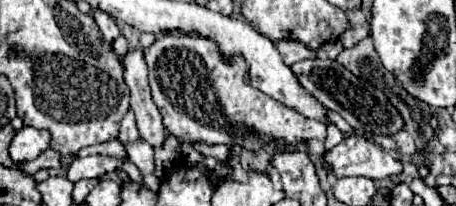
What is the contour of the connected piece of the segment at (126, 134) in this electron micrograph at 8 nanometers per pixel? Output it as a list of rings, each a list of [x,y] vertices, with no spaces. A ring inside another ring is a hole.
[[[129,111],[123,121],[121,121],[121,129],[119,129],[119,141],[123,143],[131,143],[131,141],[137,141],[139,139],[139,131],[137,131],[137,125],[135,125],[135,115]]]

